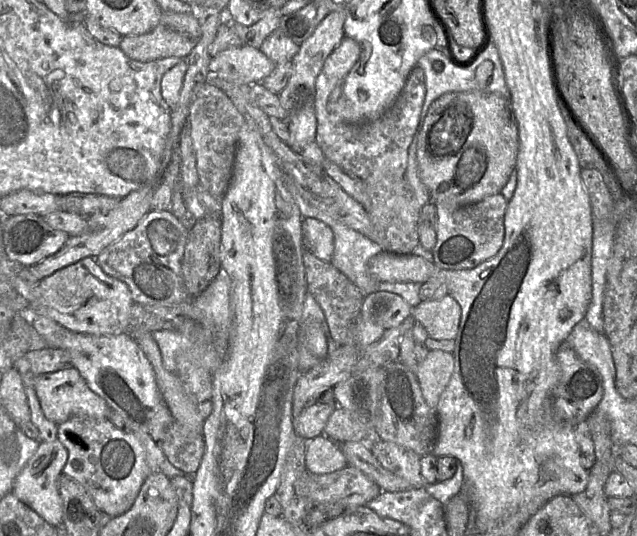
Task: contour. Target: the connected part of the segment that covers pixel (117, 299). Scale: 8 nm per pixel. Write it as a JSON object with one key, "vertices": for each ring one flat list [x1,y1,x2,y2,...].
{"vertices":[[86,257,77,261,74,264,71,264,69,266,66,266,64,268,61,268,55,271,49,276,38,281,35,284,35,290,37,291,37,302,39,307,36,307,36,310,33,310,33,311,37,312,38,314,46,315,48,318,50,318,54,322,62,325,63,327,66,327,69,330,72,330,78,333,87,333,87,334,93,334,93,335,115,335,115,334,120,334,122,332,128,331,128,327,130,325,131,307,134,303,130,290,126,283,105,273,102,270,102,268,99,266,99,264,97,263,96,258]]}

